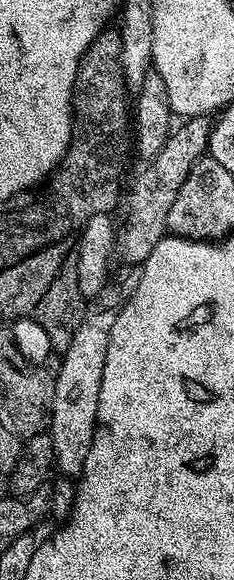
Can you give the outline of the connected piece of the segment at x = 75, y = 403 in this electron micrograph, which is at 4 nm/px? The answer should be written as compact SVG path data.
M111 310L97 311L94 315L86 314L74 334L71 343L60 356L61 368L56 368L53 384L55 385L55 401L51 409L48 435L53 442L53 457L56 470L65 475L80 476L83 465L87 461L87 453L91 453L91 441L97 428L97 414L99 413L99 385L103 381L103 365L107 361L107 341L111 341L111 329L115 315Z

